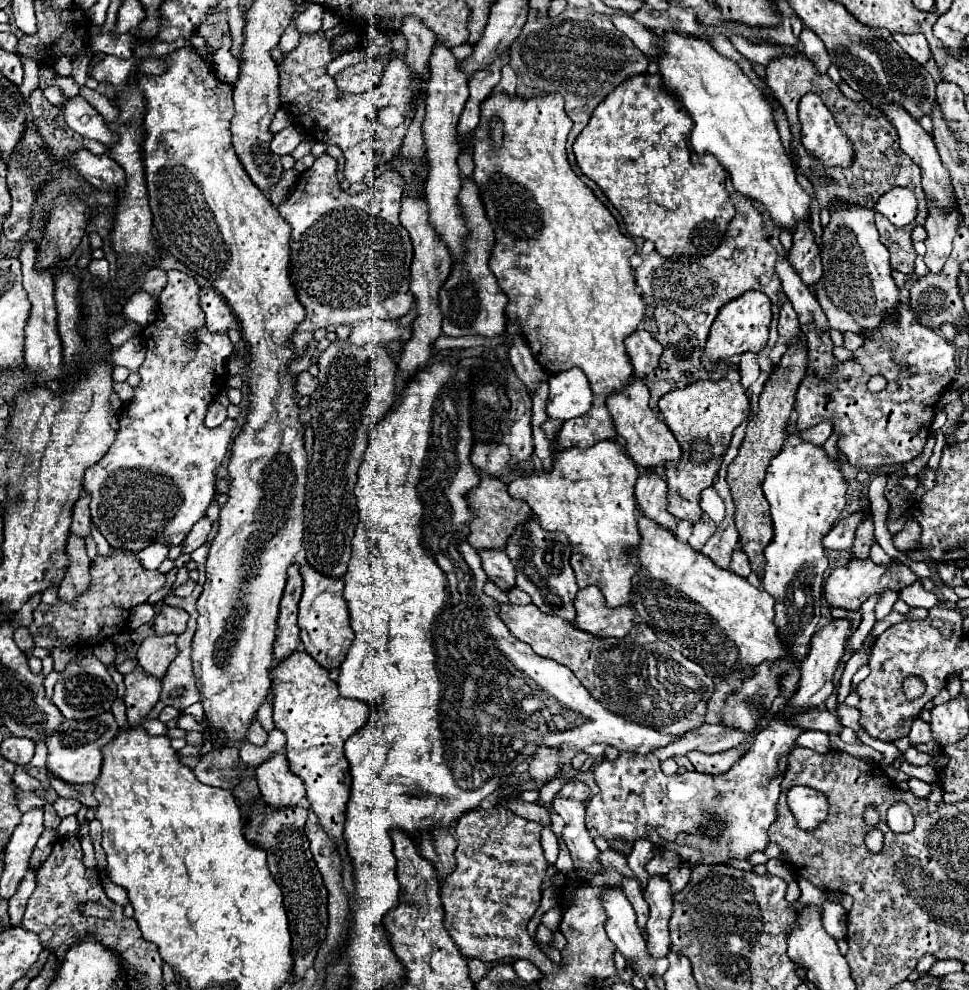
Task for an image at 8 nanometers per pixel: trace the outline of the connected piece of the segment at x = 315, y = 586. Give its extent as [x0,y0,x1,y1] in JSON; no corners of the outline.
[299,564,355,668]

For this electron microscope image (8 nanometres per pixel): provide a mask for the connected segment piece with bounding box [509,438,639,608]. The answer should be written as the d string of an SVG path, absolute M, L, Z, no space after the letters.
M615 438L601 440L583 450L577 446L559 450L551 454L551 460L553 468L549 472L517 476L509 484L509 494L525 500L545 530L561 530L567 534L571 542L571 568L575 570L579 586L599 586L611 608L629 604L631 578L639 570L637 556L625 554L625 550L639 544L633 496L639 476L637 466Z

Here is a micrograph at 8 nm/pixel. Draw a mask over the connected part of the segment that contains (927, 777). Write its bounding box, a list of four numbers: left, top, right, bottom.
[901,761,937,783]

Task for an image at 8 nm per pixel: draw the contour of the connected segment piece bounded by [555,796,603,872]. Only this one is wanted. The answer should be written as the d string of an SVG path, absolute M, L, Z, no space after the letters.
M557 796L555 812L565 820L563 840L571 852L575 868L585 868L593 872L603 872L599 864L599 848L593 844L589 830L585 826L585 804L573 798Z

